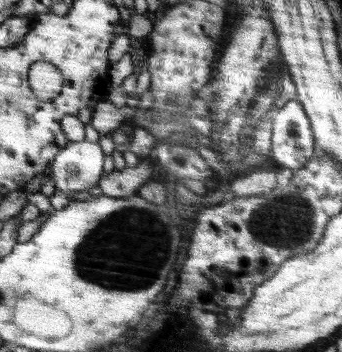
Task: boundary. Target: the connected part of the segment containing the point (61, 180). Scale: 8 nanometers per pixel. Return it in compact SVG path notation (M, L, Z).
M69 142L53 160L51 177L55 191L62 191L70 200L86 195L93 187L98 186L99 178L104 174L103 157L103 150L97 142Z

